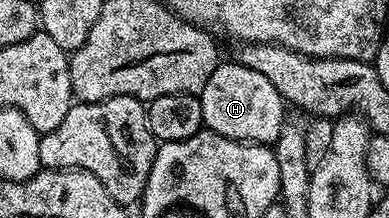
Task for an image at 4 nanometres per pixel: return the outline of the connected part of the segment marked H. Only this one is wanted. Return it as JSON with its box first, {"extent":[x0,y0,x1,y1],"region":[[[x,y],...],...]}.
{"extent":[198,63,286,147],"region":[[[239,63],[217,65],[214,75],[206,79],[206,87],[198,96],[202,103],[204,129],[226,139],[272,147],[286,123],[286,103],[282,95],[274,91],[274,83],[258,75],[258,71],[250,71],[250,67]]]}

